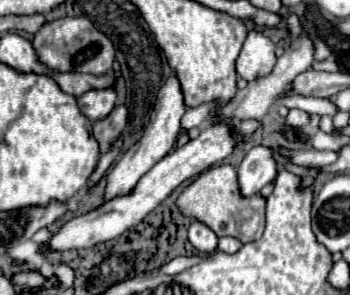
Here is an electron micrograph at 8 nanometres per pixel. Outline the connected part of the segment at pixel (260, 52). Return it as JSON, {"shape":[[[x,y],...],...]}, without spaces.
{"shape":[[[250,29],[236,59],[236,71],[246,81],[268,75],[276,63],[276,45],[260,31]]]}

